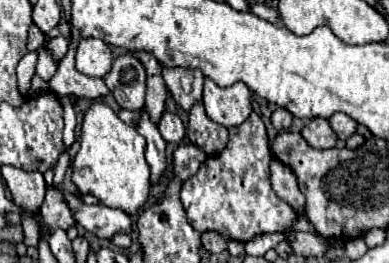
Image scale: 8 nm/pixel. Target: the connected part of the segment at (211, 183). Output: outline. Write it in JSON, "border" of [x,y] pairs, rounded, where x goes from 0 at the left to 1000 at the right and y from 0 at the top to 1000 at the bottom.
{"border":[[[648,430],[622,475],[591,483],[586,498],[586,551],[566,582],[540,589],[463,719],[463,764],[483,848],[509,878],[555,878],[622,924],[653,909],[658,894],[740,878],[766,817],[694,711],[689,635],[699,582],[674,452],[663,430]]]}

